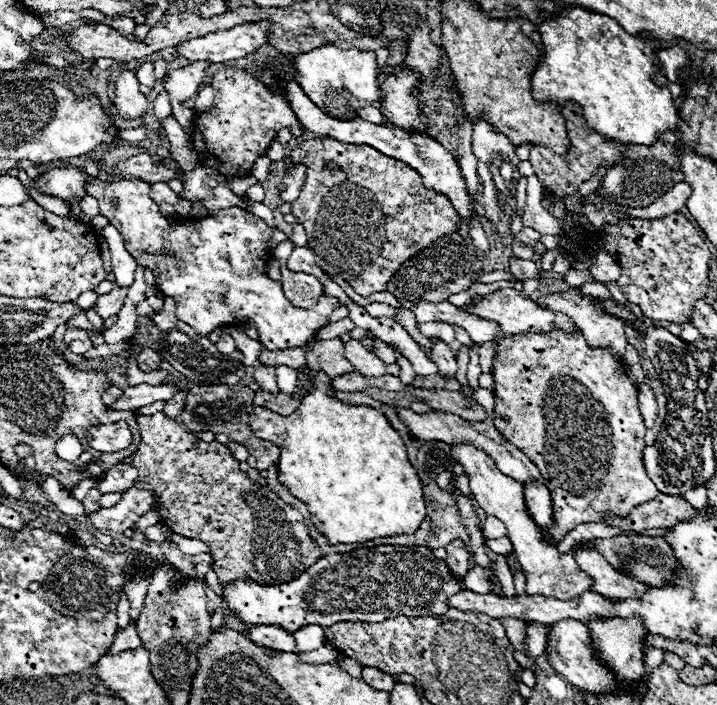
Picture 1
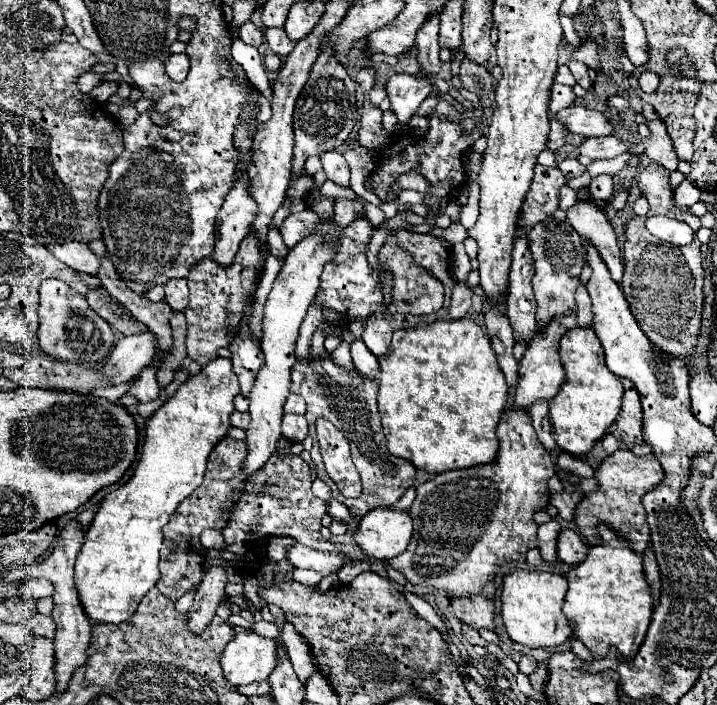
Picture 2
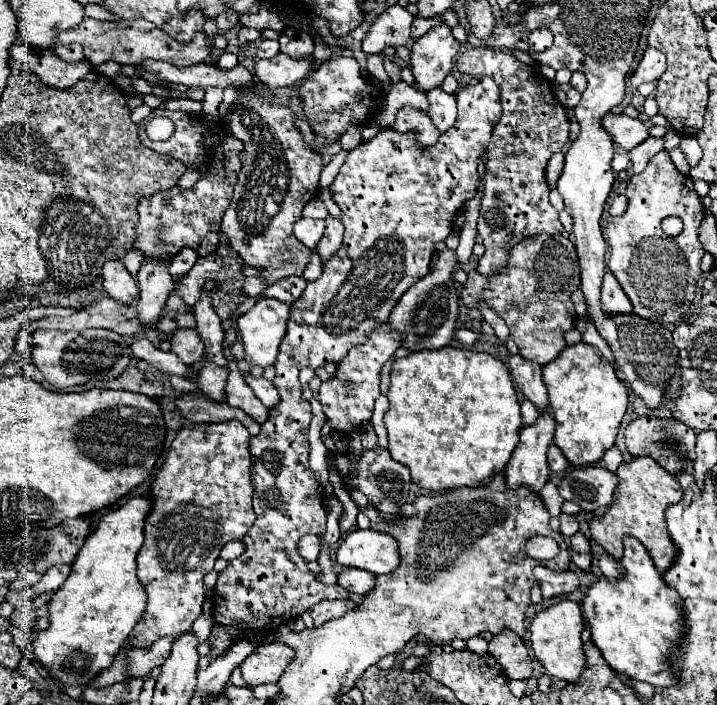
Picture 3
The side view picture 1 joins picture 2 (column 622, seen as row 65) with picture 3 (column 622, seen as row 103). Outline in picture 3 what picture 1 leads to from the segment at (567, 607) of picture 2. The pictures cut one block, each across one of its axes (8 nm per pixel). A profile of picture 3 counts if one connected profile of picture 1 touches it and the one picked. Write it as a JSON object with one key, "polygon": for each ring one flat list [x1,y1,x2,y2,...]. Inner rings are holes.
{"polygon":[[624,536,620,564,626,570,622,578,598,578,582,600,582,616,590,628,590,636,616,672,652,686,670,686,676,682,676,676,672,674,668,657,686,630,680,596,666,586,650,554,630,536]]}

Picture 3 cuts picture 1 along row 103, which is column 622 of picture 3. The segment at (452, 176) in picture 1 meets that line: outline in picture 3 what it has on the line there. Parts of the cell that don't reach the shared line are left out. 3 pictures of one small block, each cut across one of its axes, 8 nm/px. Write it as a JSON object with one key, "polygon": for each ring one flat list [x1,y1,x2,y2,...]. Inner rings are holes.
{"polygon":[[606,270,604,284,602,284,602,308,606,314,628,314,632,312,632,304,624,294,622,286,618,284,616,276]]}

